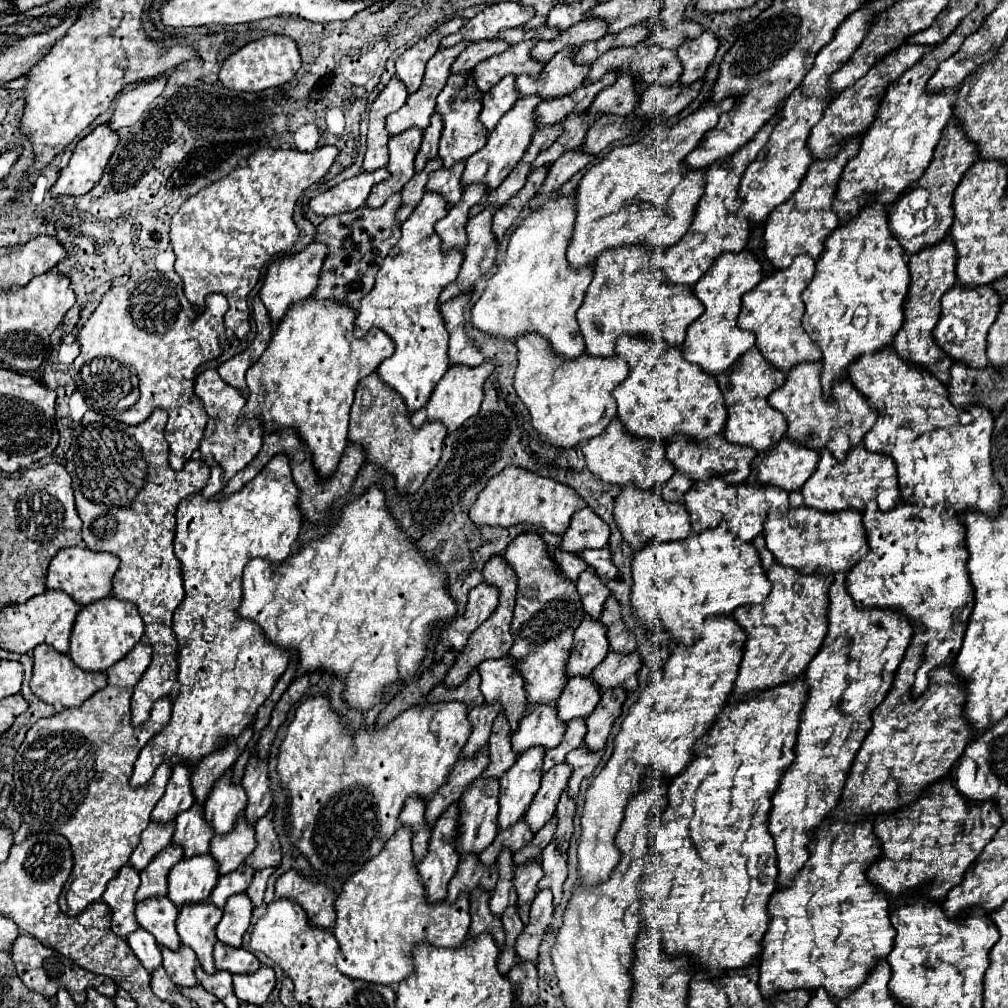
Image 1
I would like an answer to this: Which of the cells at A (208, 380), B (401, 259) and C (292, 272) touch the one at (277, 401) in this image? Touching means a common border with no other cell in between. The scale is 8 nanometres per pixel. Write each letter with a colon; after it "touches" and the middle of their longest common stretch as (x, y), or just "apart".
A: touches (250, 419)
B: touches (367, 332)
C: touches (291, 306)

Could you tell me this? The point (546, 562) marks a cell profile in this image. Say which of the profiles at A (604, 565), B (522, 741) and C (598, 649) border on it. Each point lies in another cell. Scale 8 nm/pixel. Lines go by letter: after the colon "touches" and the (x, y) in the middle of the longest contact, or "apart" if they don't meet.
A: apart
B: touches (536, 707)
C: touches (571, 648)

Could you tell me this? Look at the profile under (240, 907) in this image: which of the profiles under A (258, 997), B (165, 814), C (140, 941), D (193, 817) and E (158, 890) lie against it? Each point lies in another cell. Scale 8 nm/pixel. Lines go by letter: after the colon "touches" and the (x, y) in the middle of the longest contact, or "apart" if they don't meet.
A: apart
B: apart
C: apart
D: apart
E: apart

